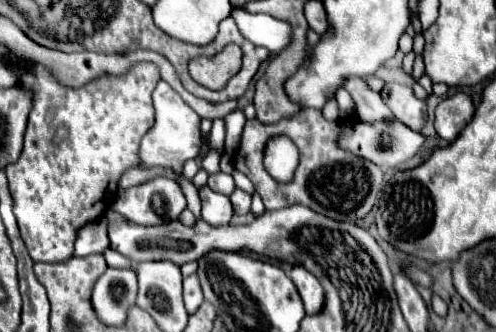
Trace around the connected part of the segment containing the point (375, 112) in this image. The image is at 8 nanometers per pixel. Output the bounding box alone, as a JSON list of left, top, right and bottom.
[345,77,391,123]

